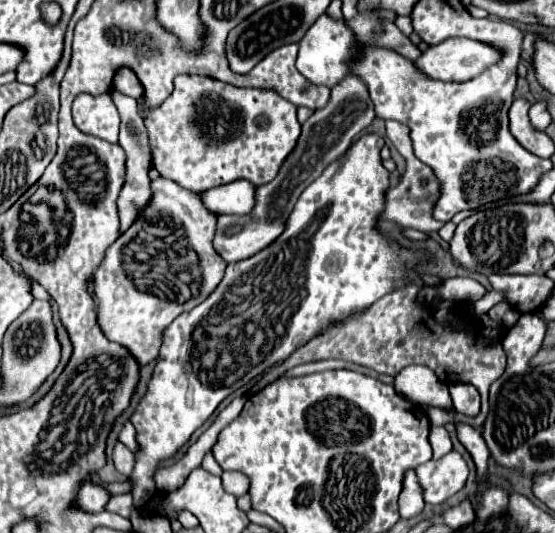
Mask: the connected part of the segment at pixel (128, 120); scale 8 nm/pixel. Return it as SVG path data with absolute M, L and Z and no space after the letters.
M111 92L111 100L119 112L121 118L121 128L119 128L119 146L125 150L127 160L125 160L125 184L119 192L119 200L117 200L117 210L119 210L119 222L121 222L121 230L127 230L127 226L131 226L131 222L135 222L139 210L143 210L143 206L147 204L147 198L151 198L149 192L149 168L151 168L151 152L149 152L149 142L147 142L147 132L145 132L145 124L137 114L137 100L131 96L125 96L121 92Z

